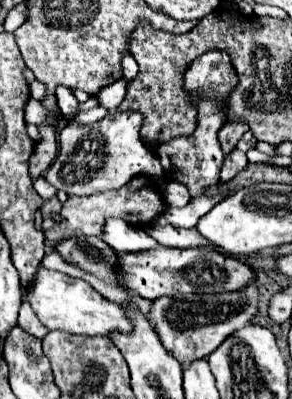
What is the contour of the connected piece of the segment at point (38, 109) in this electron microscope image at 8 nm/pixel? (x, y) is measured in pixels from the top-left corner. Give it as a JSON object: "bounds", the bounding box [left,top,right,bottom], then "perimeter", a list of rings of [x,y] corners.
{"bounds":[25,98,53,124],"perimeter":[[[29,98],[27,106],[25,106],[25,120],[27,120],[29,124],[41,124],[41,122],[45,122],[45,118],[47,118],[49,122],[53,122],[53,116],[49,116],[49,114],[45,112],[45,108],[41,106],[41,102]]]}

